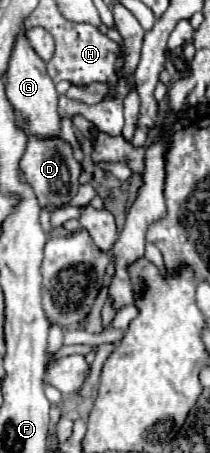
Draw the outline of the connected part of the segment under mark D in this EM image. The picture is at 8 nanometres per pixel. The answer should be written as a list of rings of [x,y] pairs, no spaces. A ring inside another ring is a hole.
[[[29,134],[25,154],[19,160],[19,168],[23,172],[23,178],[33,188],[41,206],[63,204],[63,202],[71,200],[79,190],[79,176],[83,172],[81,164],[73,156],[73,146],[65,138],[61,138],[61,136],[39,138],[39,136],[33,136],[33,134]]]

